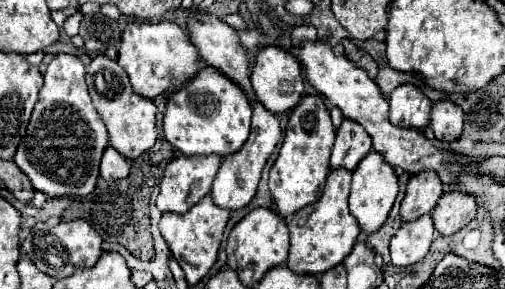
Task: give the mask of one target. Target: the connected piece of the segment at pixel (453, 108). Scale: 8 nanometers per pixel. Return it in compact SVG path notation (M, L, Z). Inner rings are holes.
M440 100L432 108L430 126L438 140L456 140L462 134L464 112L452 100Z

